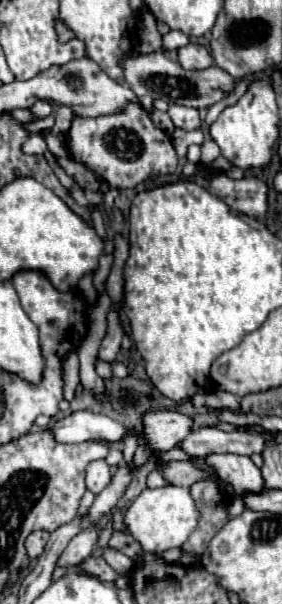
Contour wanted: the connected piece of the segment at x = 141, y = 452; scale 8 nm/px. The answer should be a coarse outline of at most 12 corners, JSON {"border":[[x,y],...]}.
{"border":[[147,412],[133,456],[141,468],[183,440],[193,420],[179,412]]}

